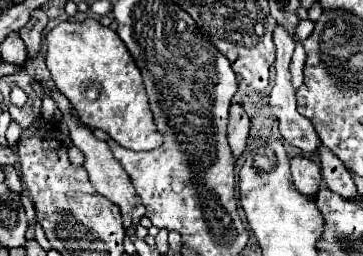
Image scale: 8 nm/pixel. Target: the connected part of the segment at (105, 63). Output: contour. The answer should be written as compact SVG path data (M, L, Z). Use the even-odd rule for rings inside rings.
M85 19L83 23L59 23L47 35L45 63L55 87L73 103L85 125L105 131L121 147L133 151L151 151L161 147L163 135L153 123L141 71L115 31L103 27L95 19Z

